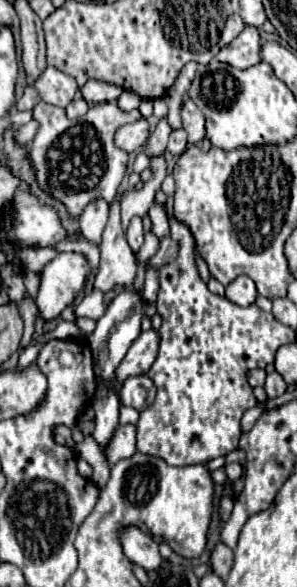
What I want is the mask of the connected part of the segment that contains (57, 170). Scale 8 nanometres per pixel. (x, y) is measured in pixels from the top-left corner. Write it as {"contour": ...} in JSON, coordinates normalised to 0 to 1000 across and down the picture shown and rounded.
{"contour":[[[131,174],[111,184],[111,201],[131,204],[131,225],[111,235],[98,256],[131,317],[199,337],[253,371],[273,368],[273,358],[313,337],[354,337],[360,344],[380,344],[434,276],[434,262],[387,249],[380,232],[401,215],[468,204],[475,191],[414,191],[394,174],[347,174],[313,177],[286,198],[232,204],[212,184]]]}

